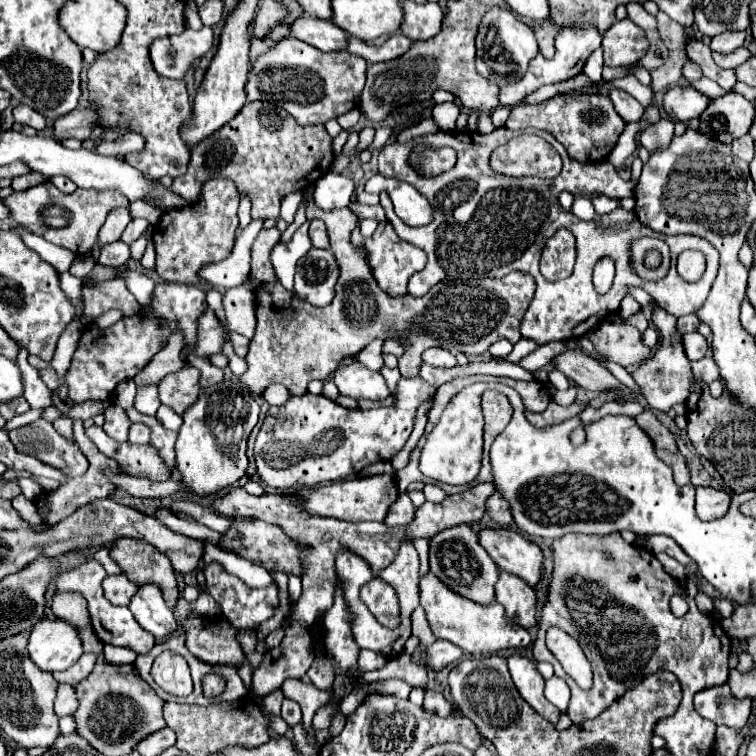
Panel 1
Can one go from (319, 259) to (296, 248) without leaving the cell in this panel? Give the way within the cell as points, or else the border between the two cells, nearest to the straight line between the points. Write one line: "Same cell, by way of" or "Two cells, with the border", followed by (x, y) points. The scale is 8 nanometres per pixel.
Two cells, with the border (293, 289), (298, 262), (300, 261), (300, 258), (303, 258), (313, 247)

